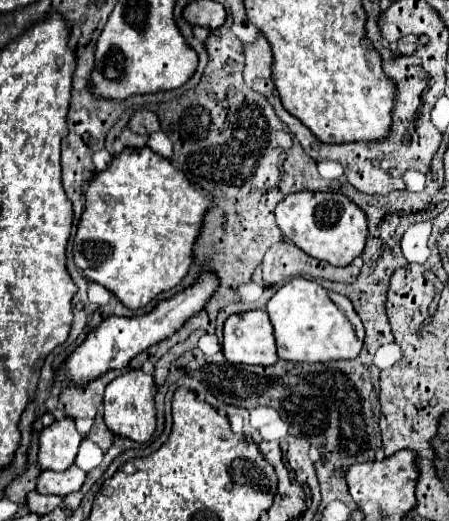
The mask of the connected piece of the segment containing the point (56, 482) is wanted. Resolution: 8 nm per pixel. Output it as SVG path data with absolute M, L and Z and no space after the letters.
M71 465L67 471L61 471L61 473L43 471L37 481L37 491L43 495L65 497L69 493L79 491L79 487L85 483L85 479L87 479L87 473L77 465Z

